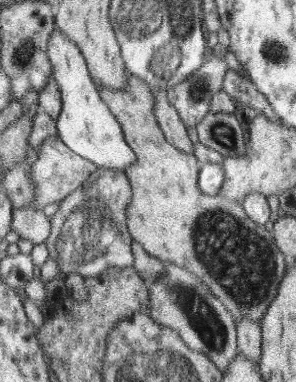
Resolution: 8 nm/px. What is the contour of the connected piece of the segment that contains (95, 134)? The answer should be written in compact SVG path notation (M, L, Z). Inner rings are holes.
M58 26L56 34L52 33L52 66L56 66L56 74L53 75L61 94L61 111L57 120L60 138L76 154L88 158L98 168L125 172L128 166L136 162L136 153L128 146L122 124L102 98L83 52L66 34L60 32Z

